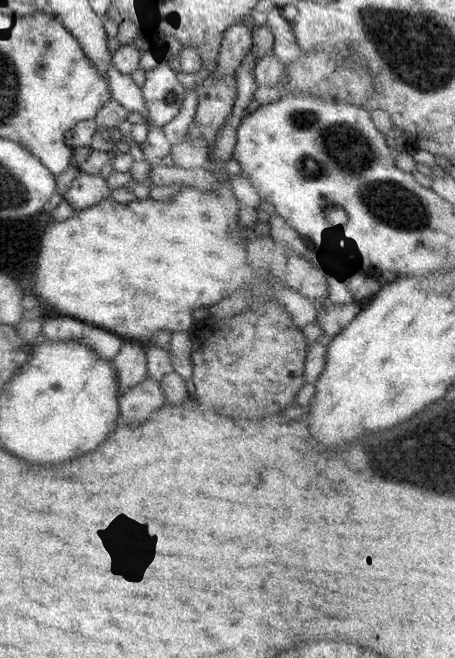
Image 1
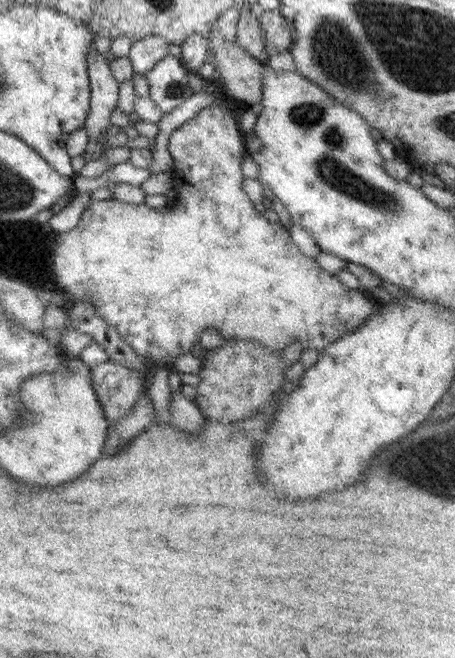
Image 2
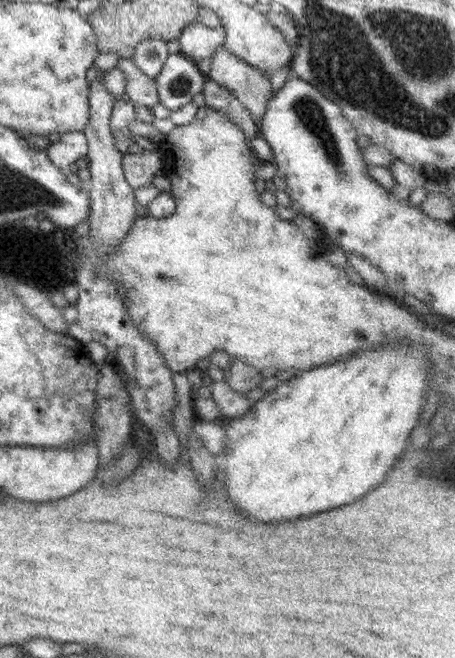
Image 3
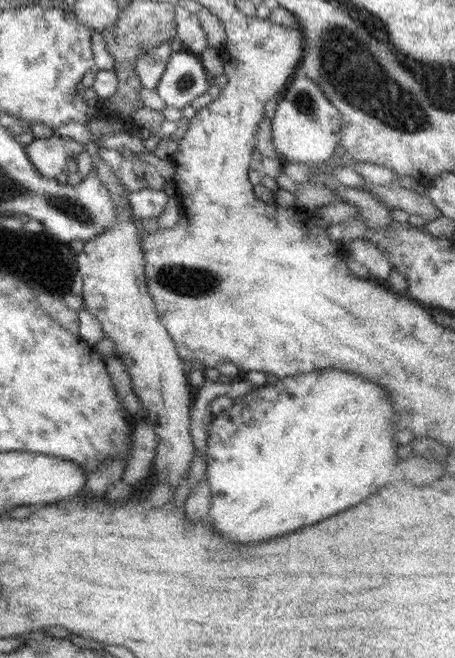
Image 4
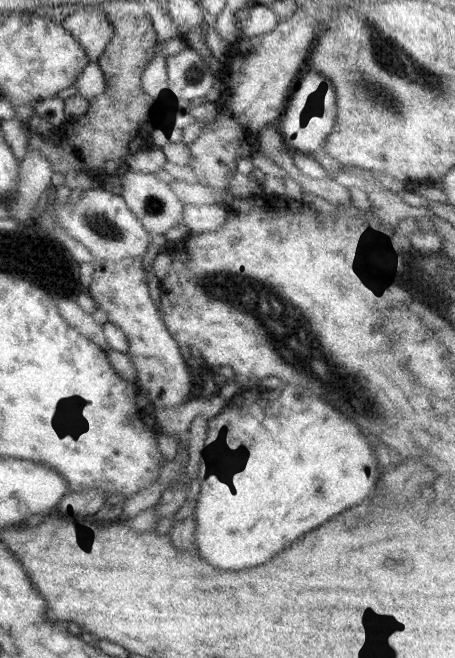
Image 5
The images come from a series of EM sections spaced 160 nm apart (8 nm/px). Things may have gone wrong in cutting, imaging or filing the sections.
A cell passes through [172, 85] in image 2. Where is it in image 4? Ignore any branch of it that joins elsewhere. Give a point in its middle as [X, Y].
[184, 81]

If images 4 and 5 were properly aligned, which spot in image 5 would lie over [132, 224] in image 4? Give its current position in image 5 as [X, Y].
[132, 224]

